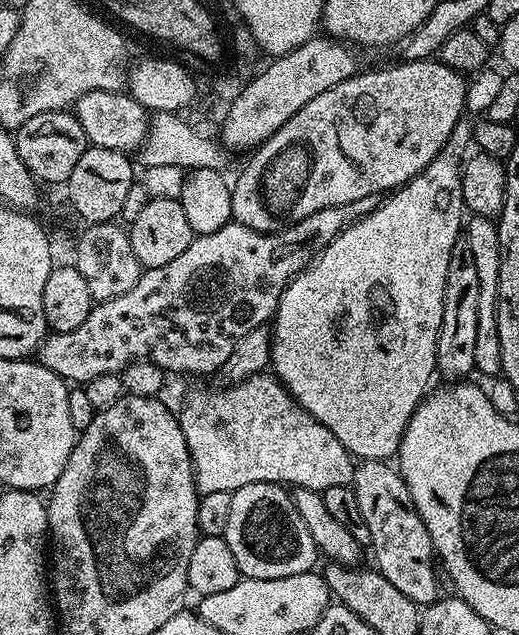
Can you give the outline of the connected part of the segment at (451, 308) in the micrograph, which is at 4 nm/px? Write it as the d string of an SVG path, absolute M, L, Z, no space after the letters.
M464 235L458 237L455 247L451 247L451 260L447 263L447 283L443 287L443 323L439 327L437 340L436 372L446 378L446 382L453 383L458 379L465 379L468 373L474 372L475 363L475 335L479 331L479 275L475 268L475 255L471 255L471 247Z

